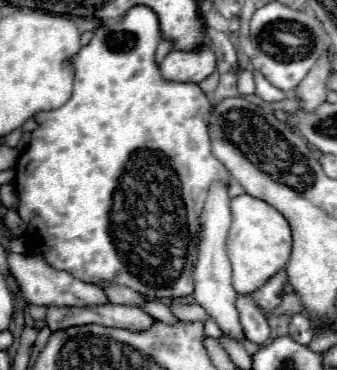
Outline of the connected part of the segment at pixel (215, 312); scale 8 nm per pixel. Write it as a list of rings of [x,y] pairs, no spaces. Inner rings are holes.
[[[214,181],[206,205],[200,215],[200,235],[198,235],[198,261],[194,267],[194,301],[206,309],[206,313],[220,325],[226,337],[242,341],[244,331],[240,325],[240,317],[236,313],[234,301],[236,291],[232,287],[232,269],[226,255],[226,239],[228,239],[228,227],[230,227],[230,197],[228,197],[228,183],[226,181]]]

